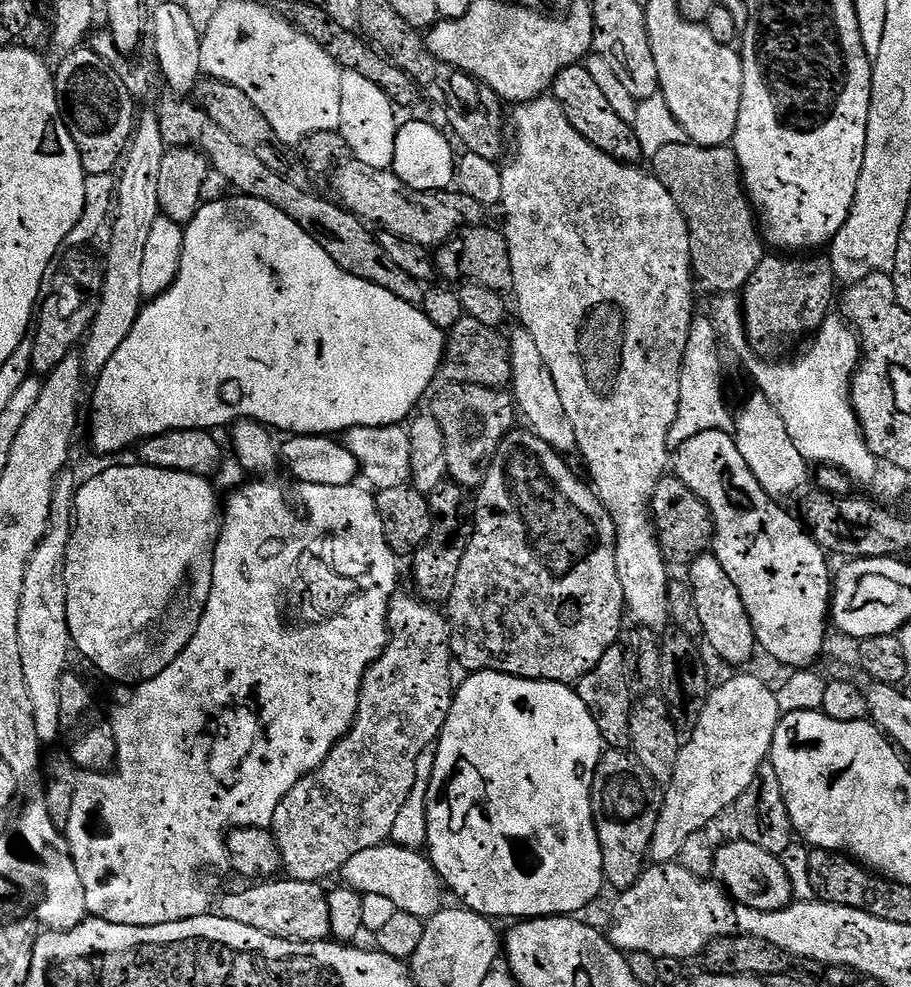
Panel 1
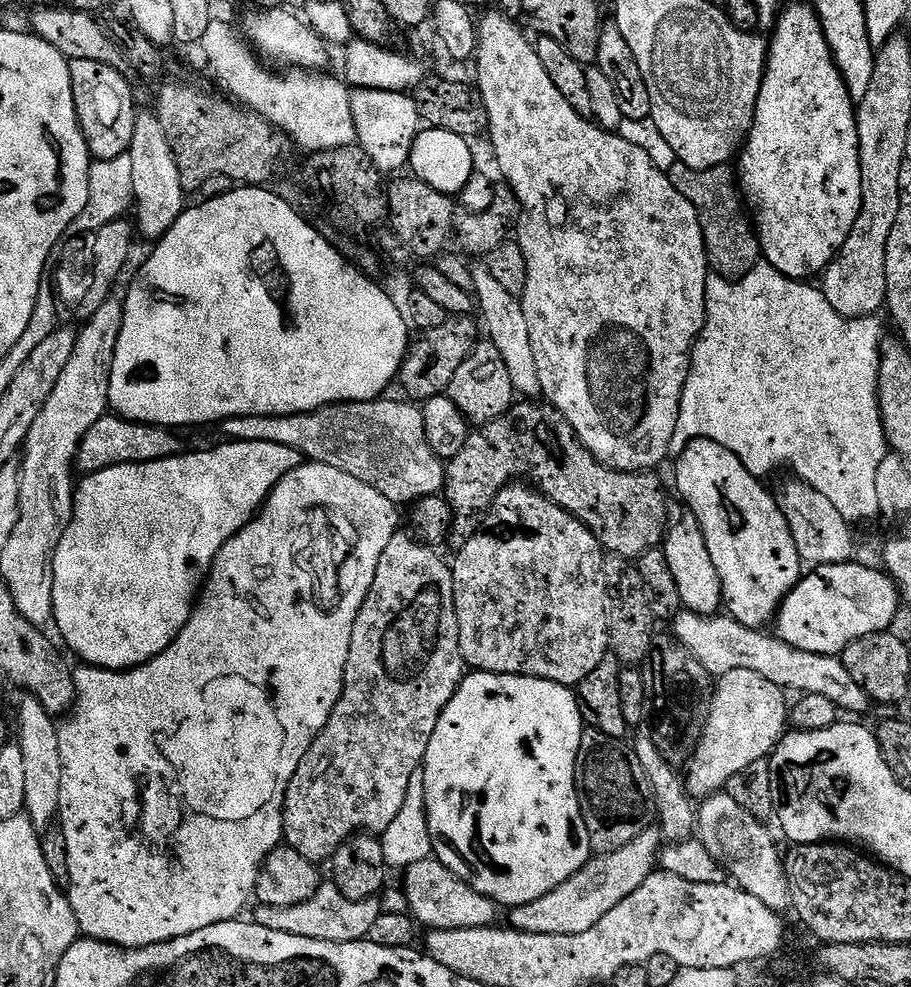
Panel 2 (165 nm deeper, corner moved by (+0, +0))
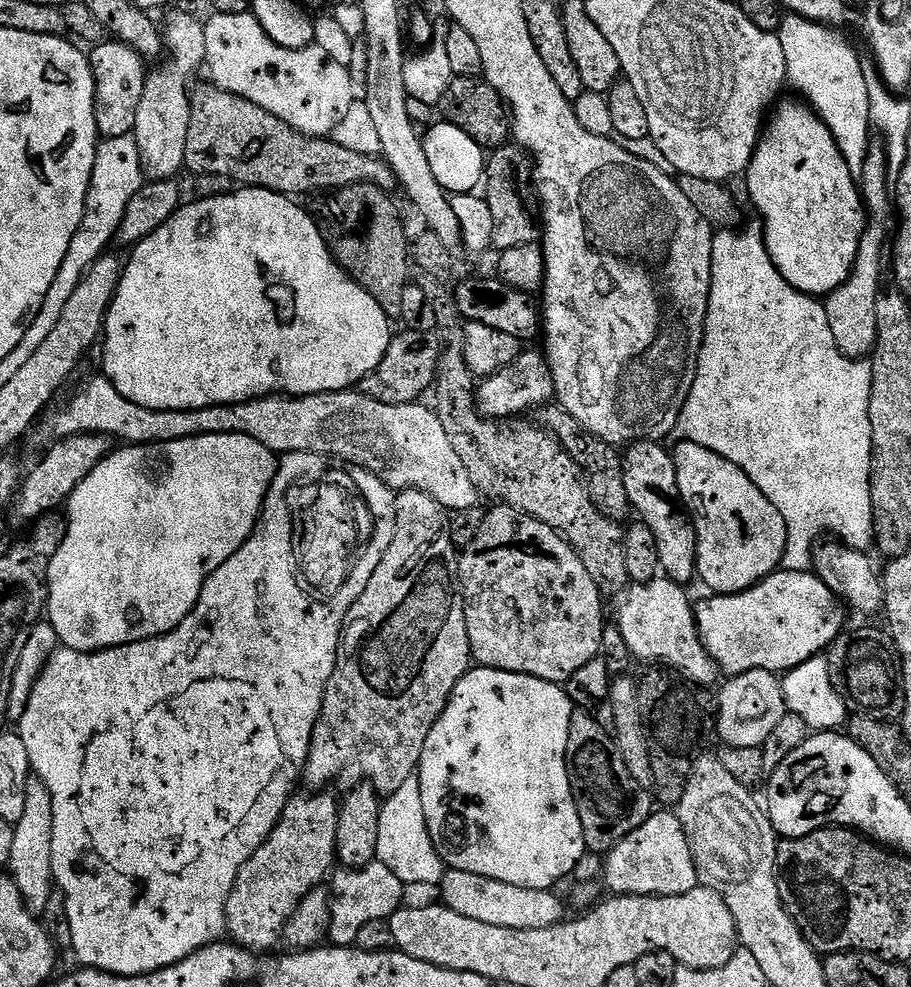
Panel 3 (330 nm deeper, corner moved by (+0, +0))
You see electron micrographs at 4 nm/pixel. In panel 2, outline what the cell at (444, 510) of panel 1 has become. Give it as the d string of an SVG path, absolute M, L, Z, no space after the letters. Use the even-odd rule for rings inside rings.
M547 402L513 403L506 414L469 431L466 446L462 446L462 451L447 461L442 495L452 511L451 543L454 542L453 545L456 546L465 544L474 533L480 531L494 498L498 498L503 488L521 478L528 478L524 477L528 475L532 475L531 483L548 499L562 506L562 510L572 516L577 516L599 538L605 553L638 558L650 549L663 545L664 533L670 523L670 507L668 508L668 496L664 493L664 484L656 477L657 473L652 470L643 474L618 472L614 468L607 468L602 462L598 462L598 458L594 458L594 454L590 454L590 450L586 450L586 446L576 437L576 431L560 411Z

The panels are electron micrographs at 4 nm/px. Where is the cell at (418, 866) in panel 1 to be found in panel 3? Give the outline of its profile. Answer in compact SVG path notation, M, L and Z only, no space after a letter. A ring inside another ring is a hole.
M457 868L445 871L444 877L440 880L439 885L440 898L445 908L454 910L454 914L463 914L465 918L474 918L474 922L486 922L486 926L502 926L506 930L546 930L547 928L552 928L555 924L563 924L566 919L564 904L555 896L557 893L552 890L530 890L526 886L510 886L510 882L498 882L494 878L482 878L482 874L470 874Z

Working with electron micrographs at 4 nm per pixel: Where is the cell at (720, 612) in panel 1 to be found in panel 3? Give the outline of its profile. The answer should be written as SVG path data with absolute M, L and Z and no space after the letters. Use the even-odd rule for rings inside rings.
M641 440L640 443L631 445L622 456L624 481L631 511L635 515L636 512L640 515L637 516L639 523L654 530L661 573L678 585L688 586L691 580L697 579L696 527L692 524L692 517L688 515L680 498L678 474L672 461L672 452L664 449L664 446L663 443L654 440Z

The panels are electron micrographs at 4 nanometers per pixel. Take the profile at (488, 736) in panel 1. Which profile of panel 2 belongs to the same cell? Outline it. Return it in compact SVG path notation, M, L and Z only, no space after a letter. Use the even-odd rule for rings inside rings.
M478 671L465 675L454 698L450 698L446 710L442 710L438 726L434 726L434 734L430 738L430 746L426 746L426 758L422 765L425 772L425 808L428 811L435 859L442 861L458 878L462 878L462 882L478 890L478 894L490 898L498 906L504 907L505 904L508 910L526 902L534 902L534 898L542 898L542 894L550 894L550 890L574 878L574 874L578 874L578 870L582 870L582 866L586 866L586 862L594 855L576 795L576 757L585 727L577 693L567 684L555 684L540 680L537 676L507 676Z

